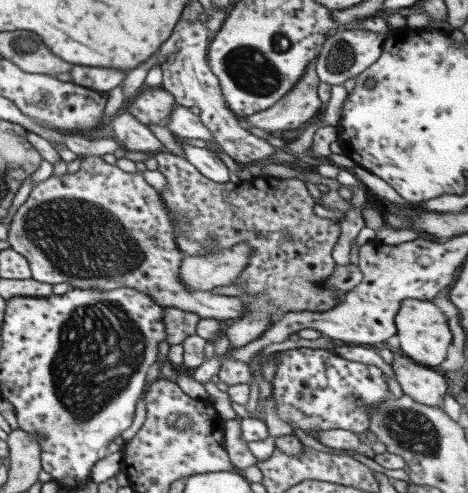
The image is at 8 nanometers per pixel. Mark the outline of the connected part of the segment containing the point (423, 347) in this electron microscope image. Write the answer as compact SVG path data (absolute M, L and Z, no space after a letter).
M404 299L393 320L393 332L398 337L399 348L405 357L419 365L434 368L446 356L446 347L451 339L451 332L445 315L432 301Z

